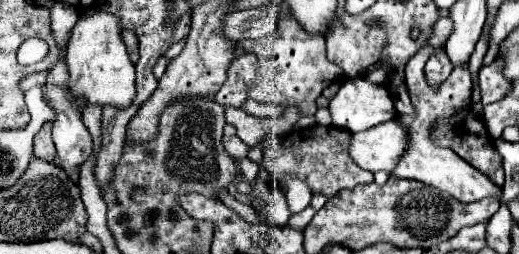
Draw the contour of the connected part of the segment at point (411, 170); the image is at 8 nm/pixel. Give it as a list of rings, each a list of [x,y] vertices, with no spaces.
[[[440,18],[434,24],[432,36],[426,40],[426,44],[416,52],[416,56],[410,58],[406,65],[405,83],[408,86],[411,102],[416,108],[416,114],[414,116],[396,116],[396,122],[402,122],[402,126],[406,126],[408,148],[406,148],[406,154],[400,158],[398,166],[394,168],[394,176],[420,180],[428,186],[434,186],[442,192],[448,192],[450,196],[458,198],[460,202],[476,202],[476,200],[482,200],[486,196],[498,194],[500,188],[496,184],[492,184],[482,172],[472,168],[466,160],[458,158],[458,154],[454,154],[454,150],[440,148],[438,142],[432,136],[432,132],[438,126],[438,120],[440,122],[448,120],[458,110],[470,106],[470,94],[472,94],[472,80],[468,80],[468,68],[466,66],[464,68],[454,68],[452,74],[448,76],[448,80],[442,82],[442,86],[438,90],[430,88],[424,80],[424,64],[426,64],[428,56],[432,54],[432,50],[436,46],[446,44],[448,34],[452,34],[452,22],[450,22],[450,18]]]

